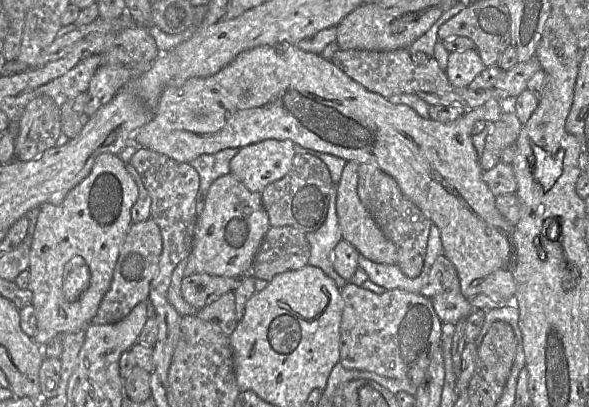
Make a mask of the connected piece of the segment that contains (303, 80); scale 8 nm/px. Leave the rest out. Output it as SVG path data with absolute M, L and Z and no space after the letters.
M279 43L274 45L258 46L238 54L229 64L214 75L208 77L193 77L187 79L180 86L166 87L161 93L153 110L152 120L141 127L134 135L134 141L138 147L147 148L157 153L168 156L178 162L190 163L202 154L215 154L226 148L242 148L266 139L286 140L290 139L294 144L317 152L327 153L344 160L357 162L358 164L373 164L395 179L402 193L411 200L432 223L440 230L443 244L443 255L454 265L458 277L461 292L466 299L478 294L485 294L493 300L512 302L516 292L516 282L513 276L513 231L514 225L510 224L501 215L496 207L496 196L482 178L484 171L480 166L479 156L472 142L473 126L478 120L488 123L496 123L505 113L512 99L492 99L484 105L468 110L462 117L447 123L434 121L430 118L422 118L415 110L405 104L393 104L387 98L367 90L357 83L330 60L326 60L320 54L301 50L295 44Z

